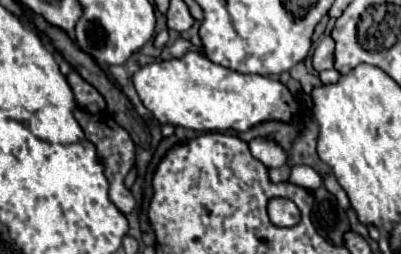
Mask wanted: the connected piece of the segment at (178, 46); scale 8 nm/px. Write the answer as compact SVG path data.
M183 38L176 40L171 46L164 47L161 51L160 58L162 60L168 60L169 58L181 58L187 52L191 50L197 50L198 52L203 52L203 56L206 56L202 47L197 47L193 45L190 41Z

